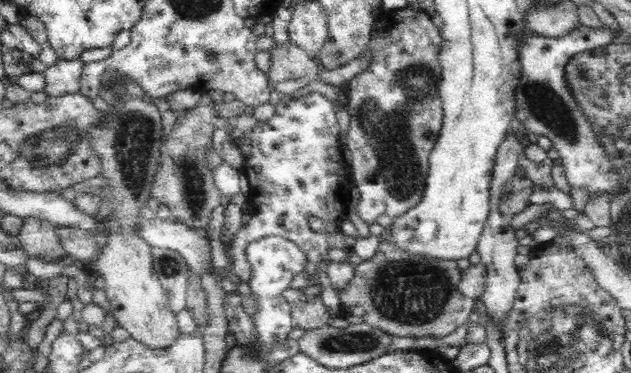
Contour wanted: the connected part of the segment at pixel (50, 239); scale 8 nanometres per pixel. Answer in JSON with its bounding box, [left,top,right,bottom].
[18,216,64,262]

